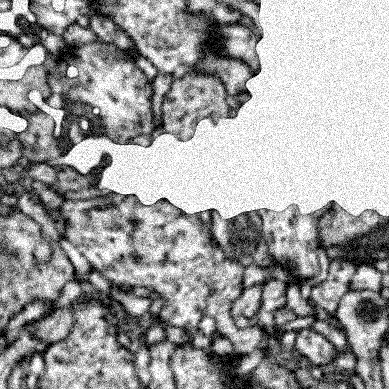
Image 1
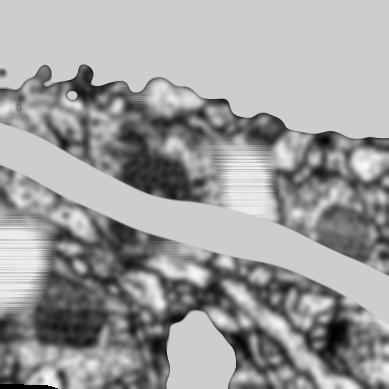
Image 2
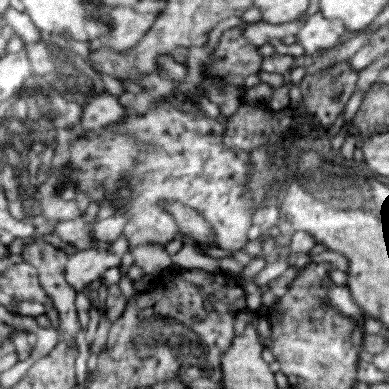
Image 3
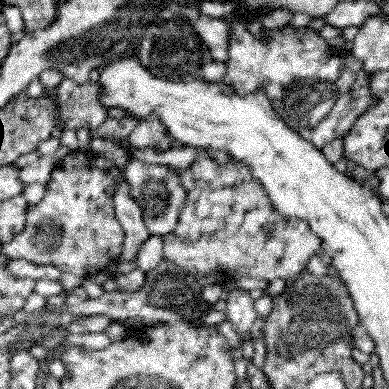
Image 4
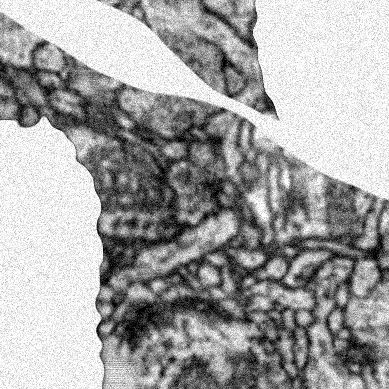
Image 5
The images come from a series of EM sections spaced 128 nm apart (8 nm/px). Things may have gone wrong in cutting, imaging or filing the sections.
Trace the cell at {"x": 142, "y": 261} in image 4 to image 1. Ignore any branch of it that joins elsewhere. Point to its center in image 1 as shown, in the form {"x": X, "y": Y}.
{"x": 252, "y": 277}

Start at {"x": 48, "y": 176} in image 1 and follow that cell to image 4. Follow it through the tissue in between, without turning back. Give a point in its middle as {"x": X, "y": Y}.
{"x": 331, "y": 153}

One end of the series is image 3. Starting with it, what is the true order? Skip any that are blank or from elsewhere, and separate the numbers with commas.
3, 5, 2, 4, 1

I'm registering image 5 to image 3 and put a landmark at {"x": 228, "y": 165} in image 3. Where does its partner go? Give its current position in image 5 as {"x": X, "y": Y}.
{"x": 170, "y": 178}

